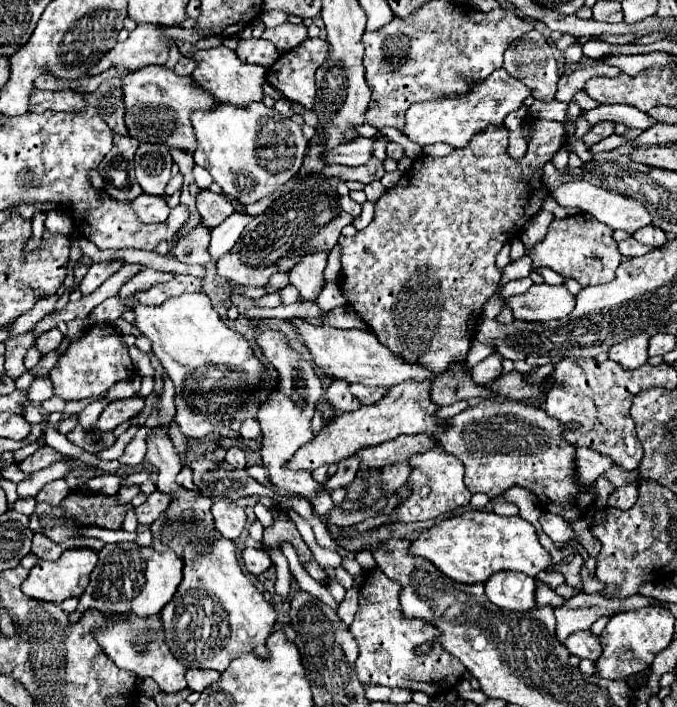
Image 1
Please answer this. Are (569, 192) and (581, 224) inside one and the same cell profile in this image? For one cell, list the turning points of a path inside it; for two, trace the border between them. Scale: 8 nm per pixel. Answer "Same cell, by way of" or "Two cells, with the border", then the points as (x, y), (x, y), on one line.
Two cells, with the border (581, 212), (589, 213), (593, 218), (605, 223), (613, 230)

